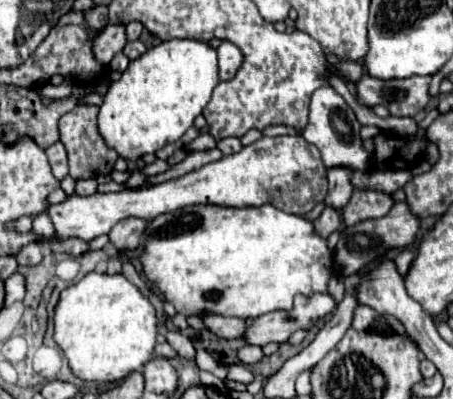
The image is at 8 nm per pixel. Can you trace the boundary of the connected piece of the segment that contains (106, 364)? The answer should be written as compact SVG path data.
M87 273L79 283L61 291L53 315L53 339L63 349L69 367L75 377L83 381L113 383L127 377L131 371L139 371L153 357L157 337L155 307L141 295L141 291L129 283L123 275Z

